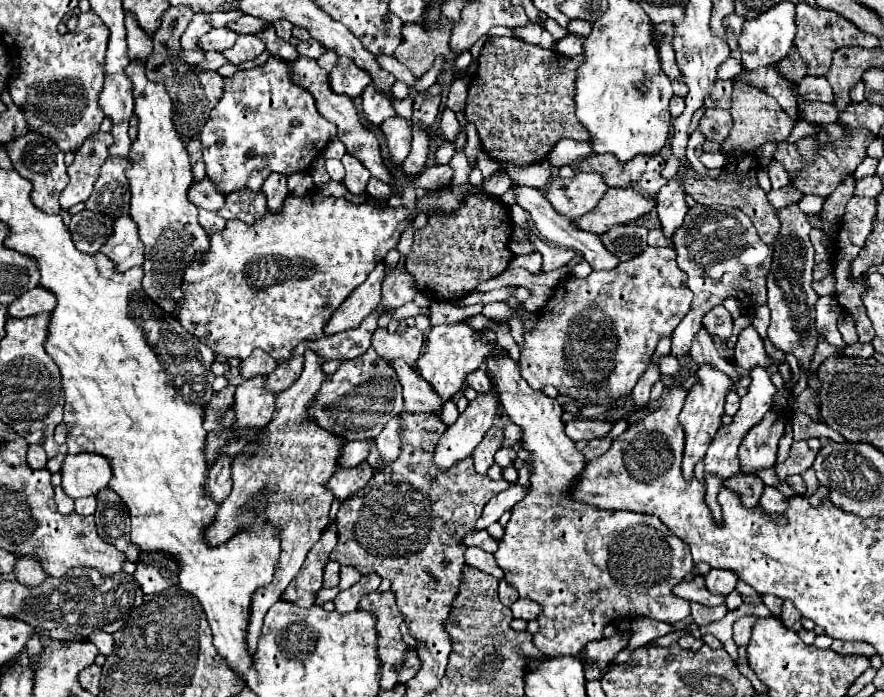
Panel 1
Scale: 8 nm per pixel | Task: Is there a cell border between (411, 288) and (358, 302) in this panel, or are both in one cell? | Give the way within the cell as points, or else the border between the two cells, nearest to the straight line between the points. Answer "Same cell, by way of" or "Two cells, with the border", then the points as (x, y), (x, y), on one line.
Two cells, with the border (379, 311), (378, 308), (380, 307), (380, 302), (382, 299), (382, 284), (386, 277), (386, 266)

